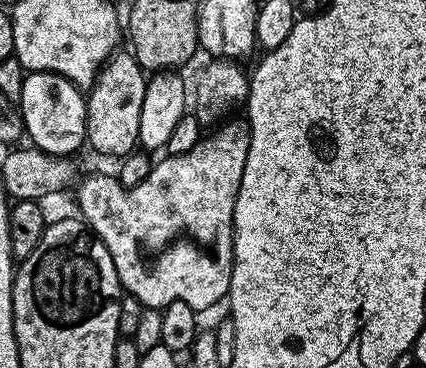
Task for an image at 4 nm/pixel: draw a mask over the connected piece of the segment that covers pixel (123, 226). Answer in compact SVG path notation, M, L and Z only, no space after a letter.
M225 120L219 127L213 128L209 135L201 136L195 147L188 153L182 155L165 156L165 161L157 160L152 166L150 175L142 179L134 187L127 189L119 176L107 177L104 173L96 173L93 177L88 177L84 182L81 180L75 186L74 196L81 208L81 215L89 229L100 238L100 242L110 251L110 259L114 259L114 271L118 271L121 290L127 296L134 297L143 303L145 309L164 310L167 305L175 301L190 303L190 307L197 311L208 309L211 305L216 305L225 300L228 296L230 279L232 278L232 220L234 219L234 203L238 199L238 187L242 183L242 171L246 171L246 155L250 155L250 127L247 120L240 121Z

